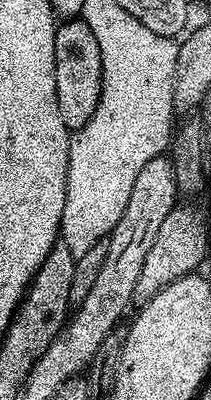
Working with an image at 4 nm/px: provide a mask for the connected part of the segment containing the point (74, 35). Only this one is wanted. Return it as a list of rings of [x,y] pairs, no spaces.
[[[64,19],[56,26],[54,79],[62,123],[66,124],[69,132],[76,132],[97,110],[102,79],[102,51],[98,51],[98,39],[94,39],[94,31],[90,31],[83,19]]]

